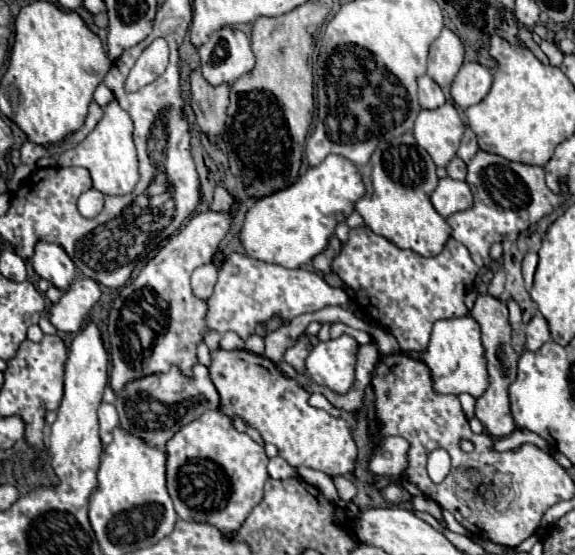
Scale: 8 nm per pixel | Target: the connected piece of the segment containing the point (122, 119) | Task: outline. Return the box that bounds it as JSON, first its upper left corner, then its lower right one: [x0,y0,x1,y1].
[57,99,139,195]

